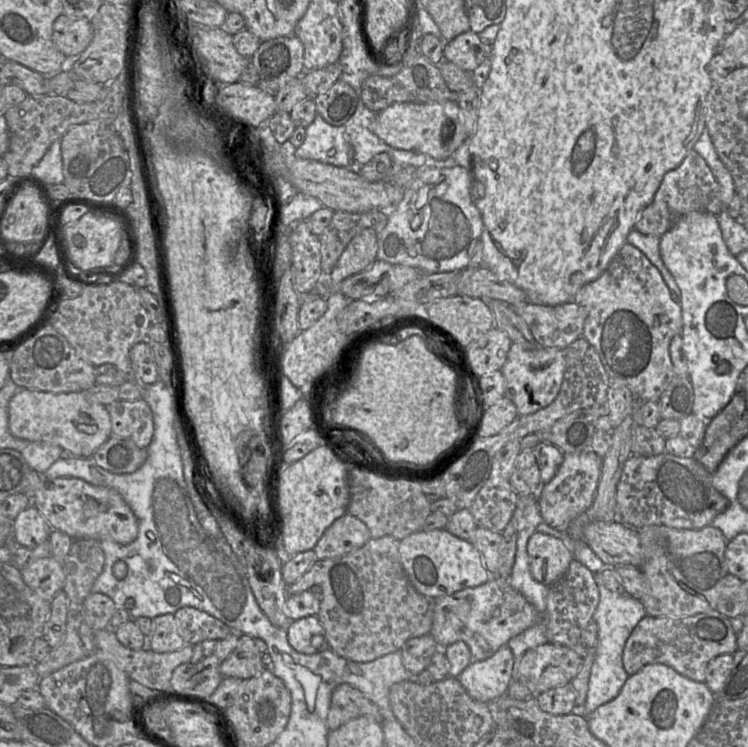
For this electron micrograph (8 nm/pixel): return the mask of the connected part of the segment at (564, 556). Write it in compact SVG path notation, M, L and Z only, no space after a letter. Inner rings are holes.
M535 532L530 537L527 553L533 578L547 586L560 580L574 559L562 540L541 532Z

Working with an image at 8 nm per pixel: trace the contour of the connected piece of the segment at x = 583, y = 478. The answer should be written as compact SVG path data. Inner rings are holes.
M593 451L564 453L556 475L538 491L540 514L548 525L566 532L571 522L592 505L601 474L602 458Z

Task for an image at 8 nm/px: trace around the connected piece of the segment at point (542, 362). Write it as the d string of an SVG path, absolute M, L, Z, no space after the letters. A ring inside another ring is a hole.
M512 343L507 360L501 372L505 378L505 396L516 406L518 416L526 416L549 406L560 391L566 361L563 349L539 347L526 349L519 343Z

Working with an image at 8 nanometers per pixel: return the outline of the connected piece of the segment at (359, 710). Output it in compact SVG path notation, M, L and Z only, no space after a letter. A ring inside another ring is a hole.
M350 684L338 685L332 693L327 715L329 731L360 716L372 717L381 724L379 709L369 698Z

